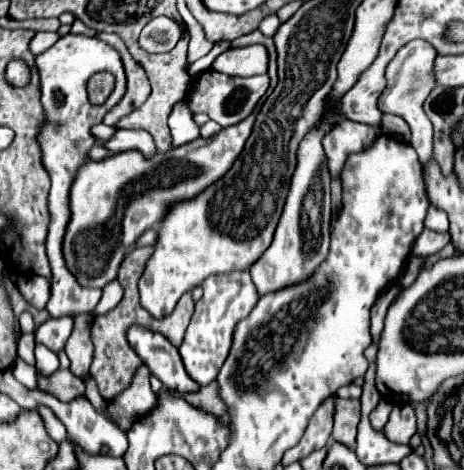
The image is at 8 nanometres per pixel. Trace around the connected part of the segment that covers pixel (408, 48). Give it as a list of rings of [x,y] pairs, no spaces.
[[[412,40],[408,44],[404,44],[398,52],[396,58],[390,60],[390,64],[386,66],[386,88],[382,90],[380,98],[378,98],[378,108],[384,114],[394,114],[400,116],[408,122],[410,130],[412,130],[412,148],[418,152],[420,164],[422,168],[428,166],[428,160],[432,158],[432,122],[426,116],[422,104],[428,98],[428,94],[432,92],[432,88],[436,86],[436,78],[434,78],[434,60],[436,60],[436,50],[430,42],[426,40]]]

